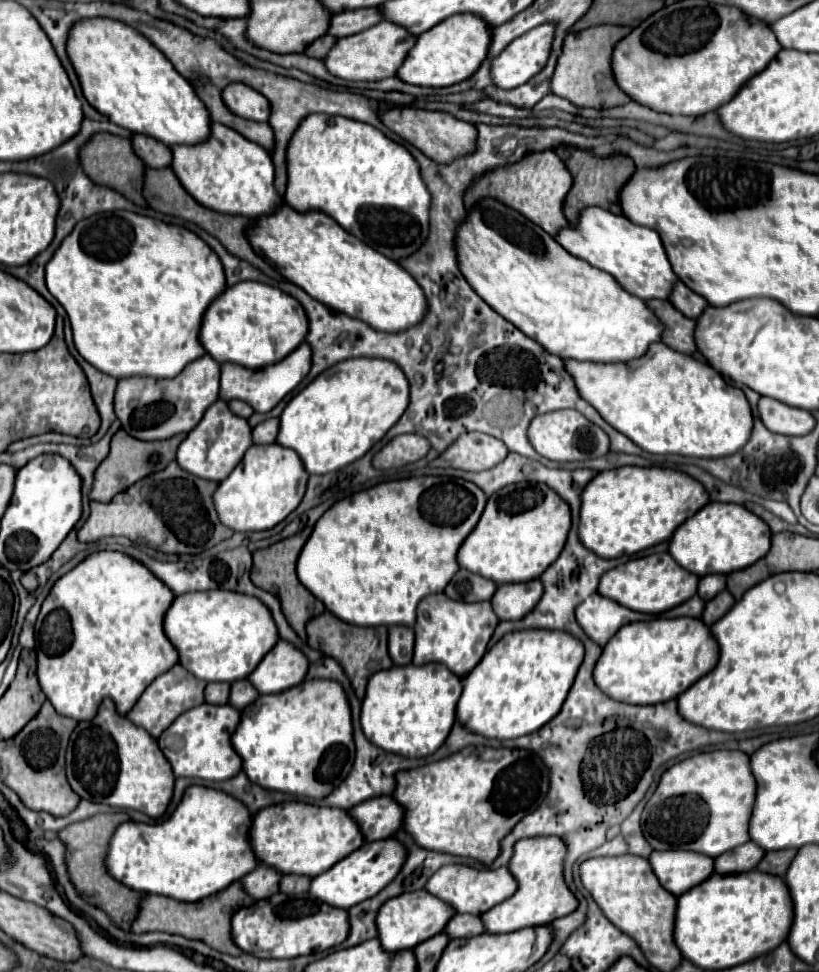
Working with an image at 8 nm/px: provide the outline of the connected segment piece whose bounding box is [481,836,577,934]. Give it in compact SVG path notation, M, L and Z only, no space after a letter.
M557 836L523 838L515 844L509 860L509 872L517 880L517 892L481 916L485 930L491 934L515 932L531 926L547 926L557 918L571 914L577 908L577 898L563 880L563 856L567 846Z

